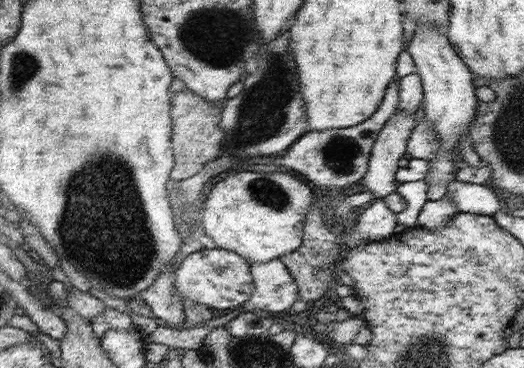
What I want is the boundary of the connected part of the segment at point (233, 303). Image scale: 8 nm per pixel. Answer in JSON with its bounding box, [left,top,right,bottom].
[175,249,254,311]

